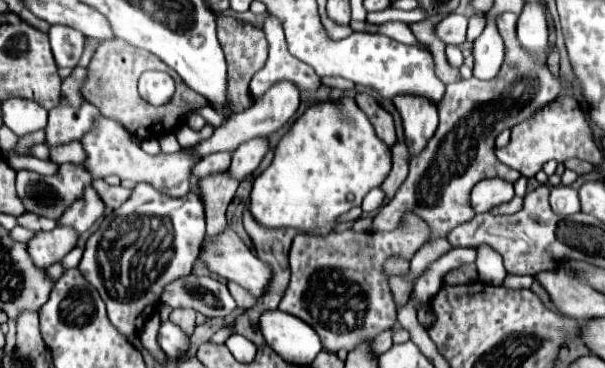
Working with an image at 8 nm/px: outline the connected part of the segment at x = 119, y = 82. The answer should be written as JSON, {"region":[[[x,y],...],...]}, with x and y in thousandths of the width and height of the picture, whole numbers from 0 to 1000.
{"region":[[[167,117],[160,128],[160,139],[154,144],[154,155],[150,155],[150,171],[144,182],[144,215],[134,236],[137,264],[147,280],[154,280],[174,318],[183,318],[183,323],[193,323],[197,334],[203,334],[203,345],[210,345],[210,356],[217,367],[226,367],[230,378],[263,372],[269,361],[283,361],[283,351],[299,334],[299,318],[306,307],[312,307],[316,296],[342,285],[336,258],[316,247],[302,226],[302,215],[296,215],[296,209],[289,215],[289,253],[286,253],[279,280],[273,280],[266,291],[256,291],[243,274],[236,274],[230,247],[226,247],[226,220],[230,220],[233,198],[243,193],[243,188],[283,198],[283,209],[289,215],[289,198],[279,193],[279,182],[250,144],[240,144],[240,149],[236,144],[233,149],[226,149],[226,144],[197,144],[190,117]]]}

